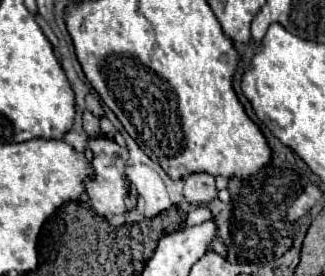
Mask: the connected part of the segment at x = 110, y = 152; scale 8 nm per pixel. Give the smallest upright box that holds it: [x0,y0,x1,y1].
[84,138,128,216]

